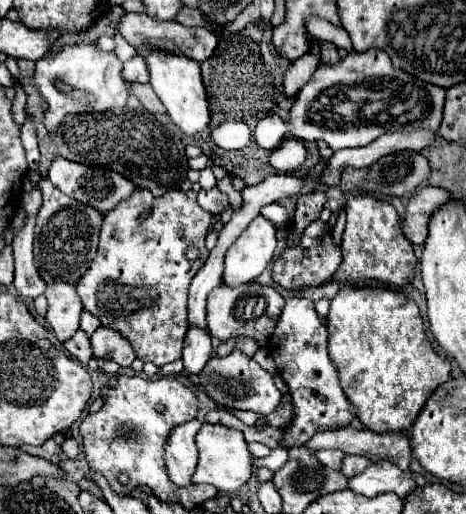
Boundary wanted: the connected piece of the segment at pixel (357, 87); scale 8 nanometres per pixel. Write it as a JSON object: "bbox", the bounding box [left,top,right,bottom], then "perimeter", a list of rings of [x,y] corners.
{"bbox":[287,50,445,150],"perimeter":[[[349,50],[337,64],[327,66],[319,60],[315,74],[297,94],[289,114],[287,130],[307,142],[323,140],[331,150],[359,148],[371,144],[387,132],[429,128],[439,130],[443,116],[445,90],[435,84],[419,82],[403,70],[395,70],[383,50]]]}

